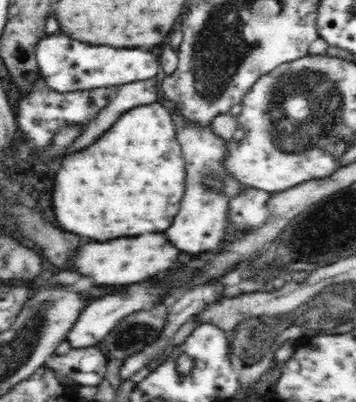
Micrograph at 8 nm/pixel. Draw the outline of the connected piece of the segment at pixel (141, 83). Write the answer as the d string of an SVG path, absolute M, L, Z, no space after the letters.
M160 77L148 78L147 80L136 80L122 84L118 88L117 96L109 102L109 105L93 120L85 130L75 138L75 142L67 148L67 154L79 152L81 148L93 144L113 122L127 110L137 106L149 105L157 100Z

